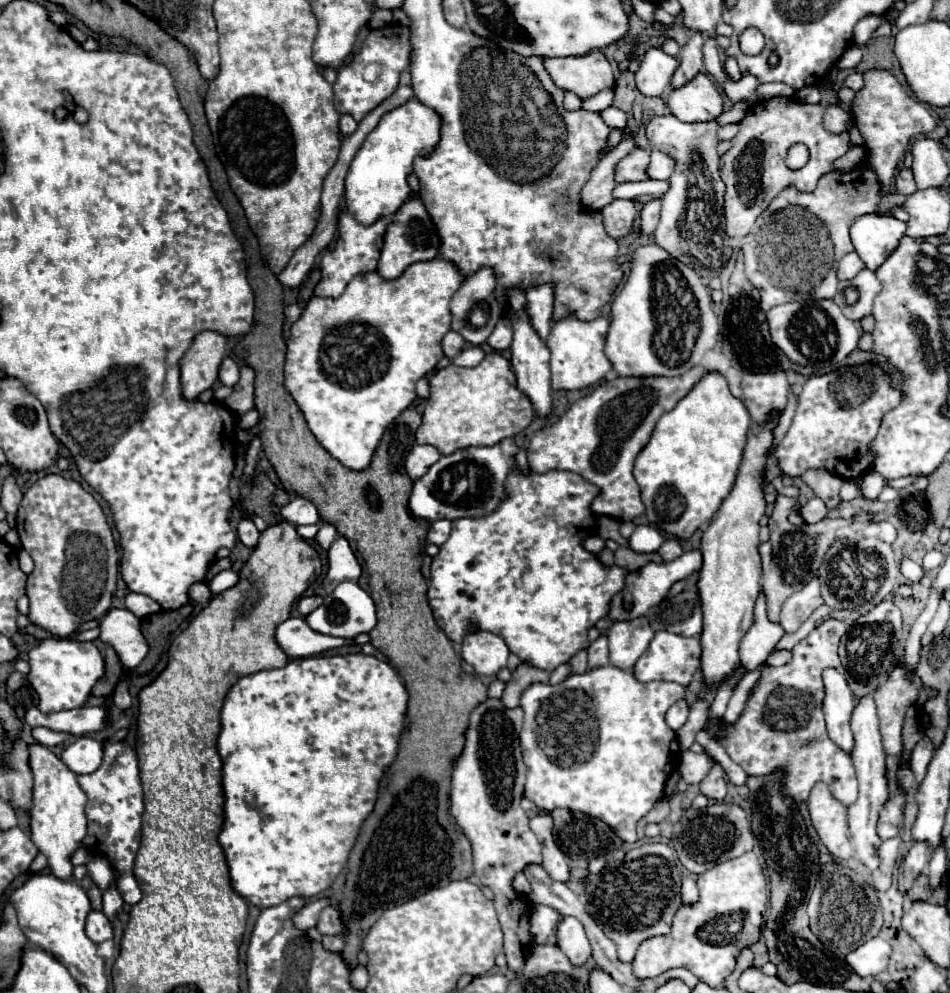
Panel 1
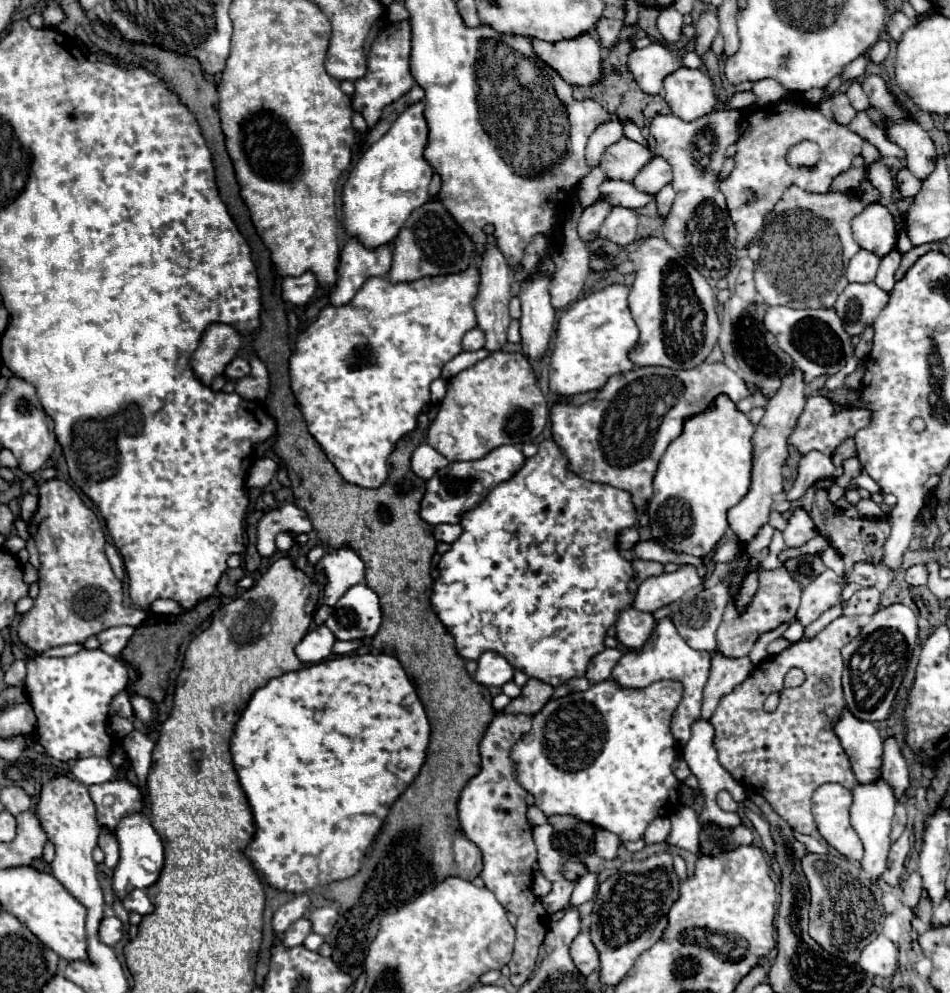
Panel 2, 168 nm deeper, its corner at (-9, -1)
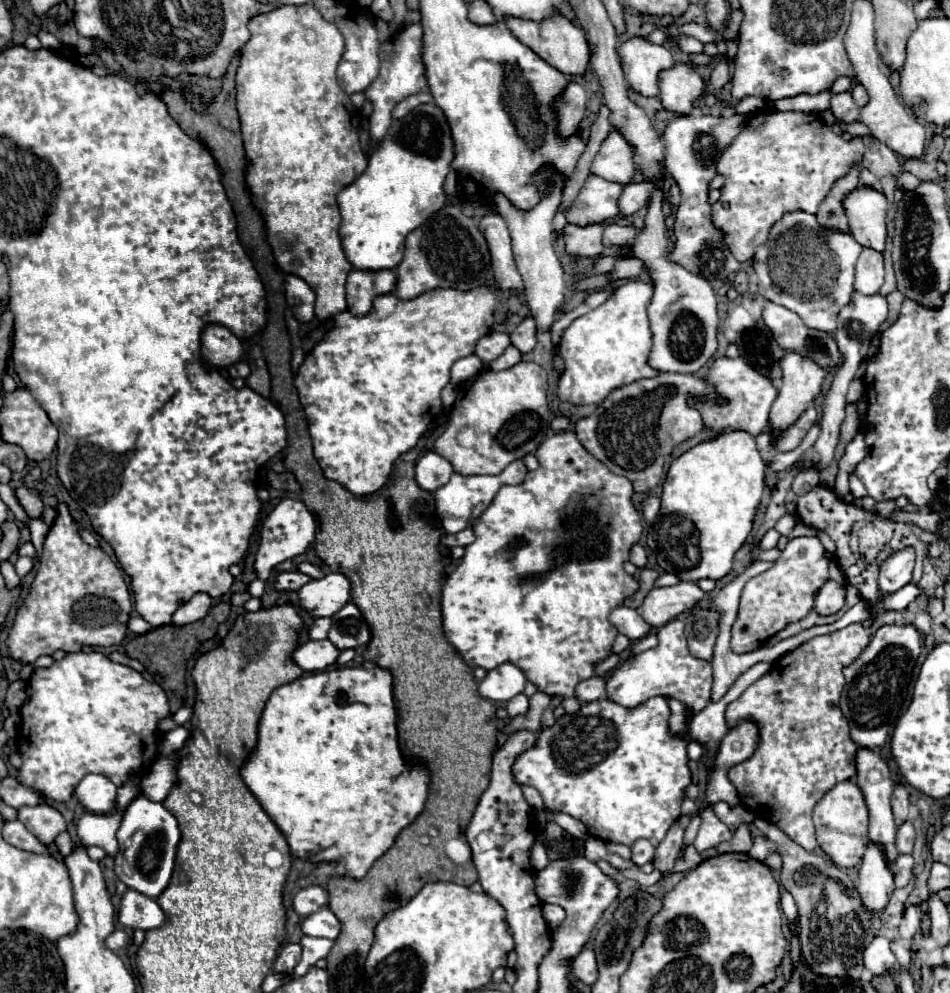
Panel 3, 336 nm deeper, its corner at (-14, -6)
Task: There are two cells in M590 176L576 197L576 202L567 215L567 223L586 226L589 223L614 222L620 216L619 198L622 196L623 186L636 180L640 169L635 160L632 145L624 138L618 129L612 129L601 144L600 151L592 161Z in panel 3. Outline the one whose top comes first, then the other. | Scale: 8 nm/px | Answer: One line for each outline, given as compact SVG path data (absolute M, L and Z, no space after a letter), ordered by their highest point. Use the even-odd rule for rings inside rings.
M612 129L602 142L600 151L592 161L590 172L622 186L636 180L636 172L637 175L640 174L634 148L618 129Z
M590 173L567 215L567 223L586 226L589 223L614 222L620 216L619 198L623 186Z

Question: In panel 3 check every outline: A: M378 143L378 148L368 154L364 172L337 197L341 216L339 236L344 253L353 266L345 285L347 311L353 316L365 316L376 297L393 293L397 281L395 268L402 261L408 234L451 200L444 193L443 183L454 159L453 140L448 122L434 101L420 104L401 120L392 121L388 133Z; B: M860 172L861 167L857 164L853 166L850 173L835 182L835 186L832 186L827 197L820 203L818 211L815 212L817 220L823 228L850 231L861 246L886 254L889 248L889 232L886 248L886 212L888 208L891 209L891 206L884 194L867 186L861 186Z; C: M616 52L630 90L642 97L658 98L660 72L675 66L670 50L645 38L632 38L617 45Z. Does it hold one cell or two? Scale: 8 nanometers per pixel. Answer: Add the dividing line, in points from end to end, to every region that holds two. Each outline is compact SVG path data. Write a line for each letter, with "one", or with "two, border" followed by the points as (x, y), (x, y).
A: two, border (353, 268), (373, 270), (383, 268), (394, 269)
B: two, border (861, 186), (856, 187), (842, 202), (848, 220), (848, 230)
C: one

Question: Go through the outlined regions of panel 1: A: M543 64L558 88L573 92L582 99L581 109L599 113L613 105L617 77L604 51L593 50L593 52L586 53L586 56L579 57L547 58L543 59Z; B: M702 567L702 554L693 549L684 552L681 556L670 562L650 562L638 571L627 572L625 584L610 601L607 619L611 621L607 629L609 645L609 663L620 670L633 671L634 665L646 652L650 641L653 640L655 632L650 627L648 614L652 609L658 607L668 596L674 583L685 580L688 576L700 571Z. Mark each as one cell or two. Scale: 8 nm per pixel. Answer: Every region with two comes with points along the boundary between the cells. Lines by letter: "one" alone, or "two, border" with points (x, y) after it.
A: two, border (614, 91), (612, 89), (604, 89), (582, 100)
B: two, border (647, 616), (636, 617), (628, 621), (613, 621), (611, 623)

